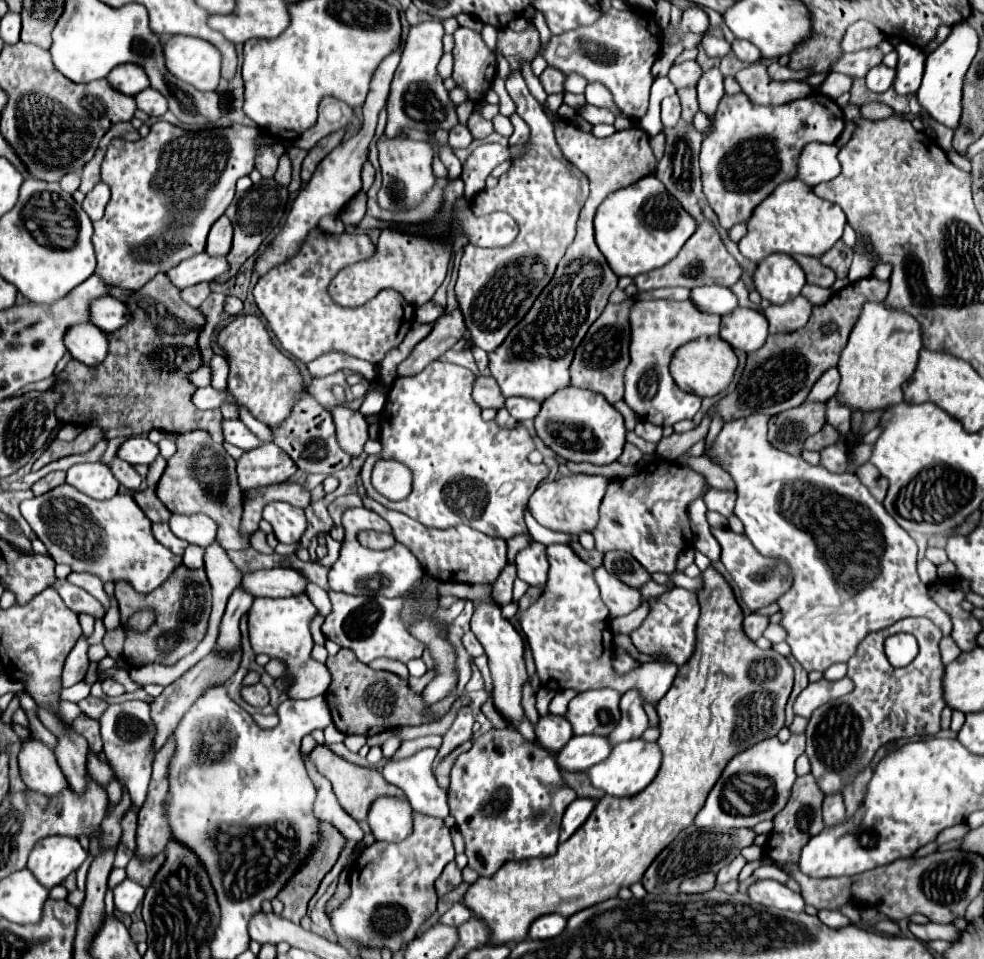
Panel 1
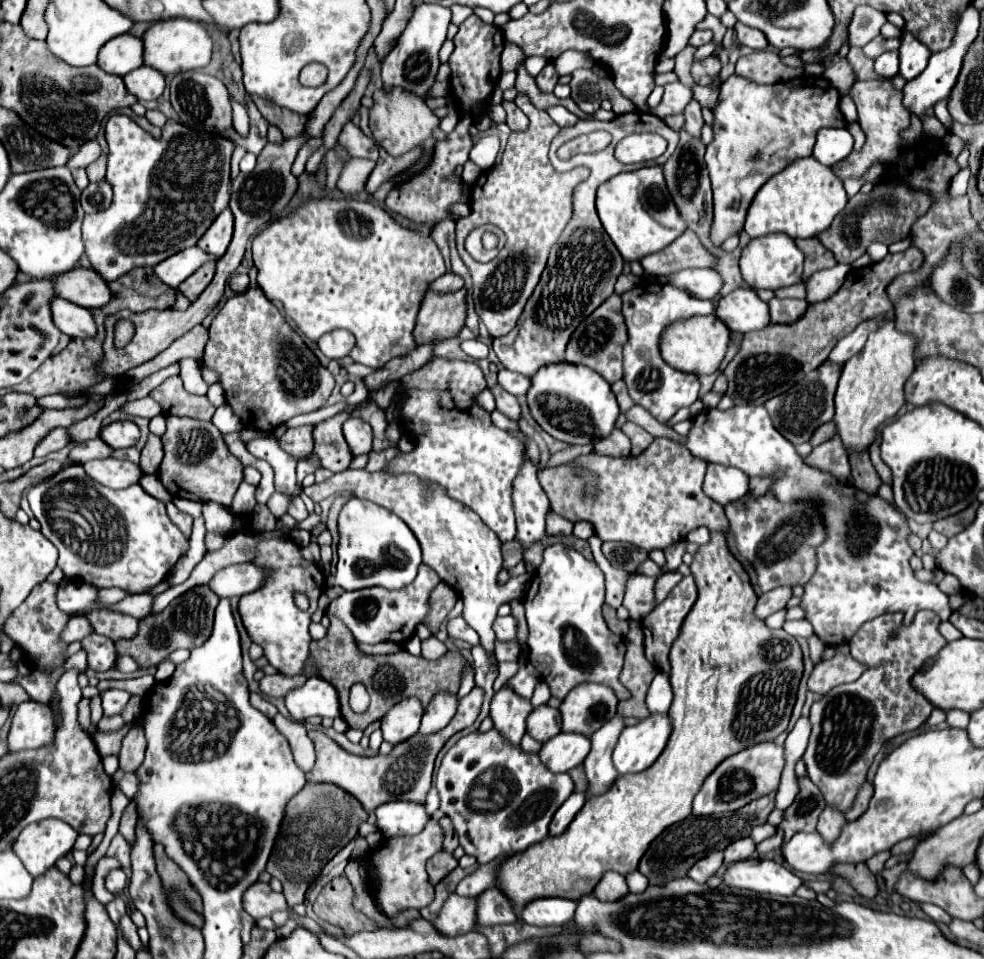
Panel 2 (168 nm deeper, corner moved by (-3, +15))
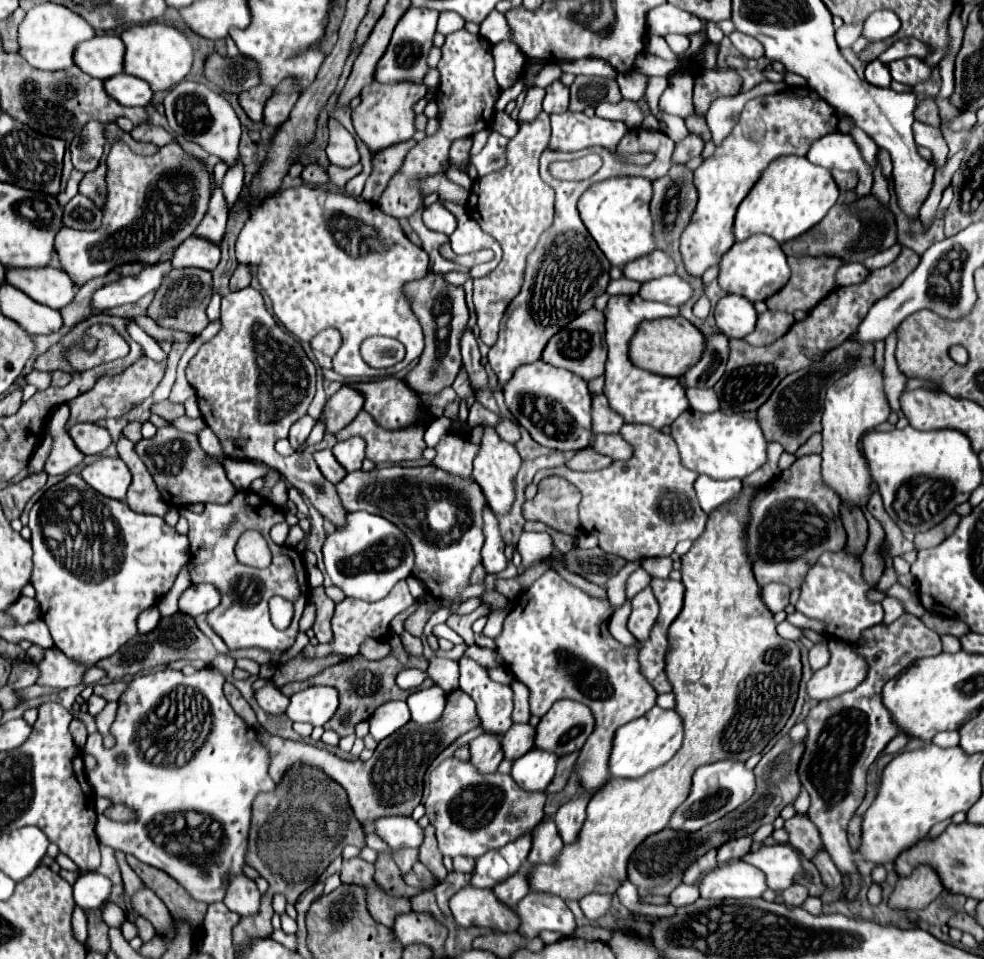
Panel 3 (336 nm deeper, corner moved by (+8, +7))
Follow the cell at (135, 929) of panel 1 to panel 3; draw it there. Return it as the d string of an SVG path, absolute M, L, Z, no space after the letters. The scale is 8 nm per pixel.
M136 918L134 924L136 924L136 928L138 928L138 936L142 938L142 942L148 942L148 940L154 936L154 928L152 928L152 924L148 924L148 920Z

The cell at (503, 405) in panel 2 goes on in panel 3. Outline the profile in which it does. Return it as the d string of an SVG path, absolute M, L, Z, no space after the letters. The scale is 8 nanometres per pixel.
M502 416L500 418L500 422L494 426L494 430L506 440L506 442L518 442L518 438L520 438L520 430L518 430L518 426L512 422L512 420L508 420L506 416Z

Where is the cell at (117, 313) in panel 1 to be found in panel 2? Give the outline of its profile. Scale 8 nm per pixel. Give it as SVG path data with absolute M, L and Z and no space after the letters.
M73 268L63 274L51 276L49 280L53 282L57 296L83 308L101 308L111 300L107 282L89 268Z

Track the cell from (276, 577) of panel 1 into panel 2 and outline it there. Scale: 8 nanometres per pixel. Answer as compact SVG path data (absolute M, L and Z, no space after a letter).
M251 562L247 564L233 564L219 570L213 580L207 584L219 598L239 598L243 594L255 592L263 586L267 572Z

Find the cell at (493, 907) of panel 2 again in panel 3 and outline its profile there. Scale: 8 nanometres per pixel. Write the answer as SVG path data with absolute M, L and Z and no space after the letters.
M524 862L522 864L522 874L514 874L514 876L508 876L506 880L502 880L500 884L496 884L496 888L492 890L496 894L496 898L508 906L508 908L514 908L526 894L528 894L528 870L530 870L530 864Z

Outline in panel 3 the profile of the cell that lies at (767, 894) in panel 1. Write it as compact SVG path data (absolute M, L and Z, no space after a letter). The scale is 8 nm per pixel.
M744 860L724 864L708 872L700 882L702 898L760 898L768 890L764 874Z

